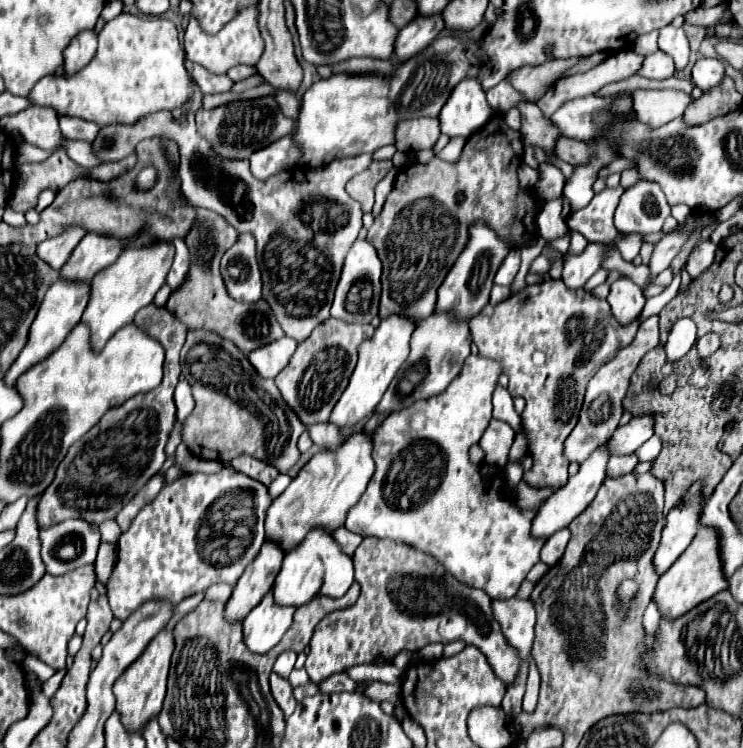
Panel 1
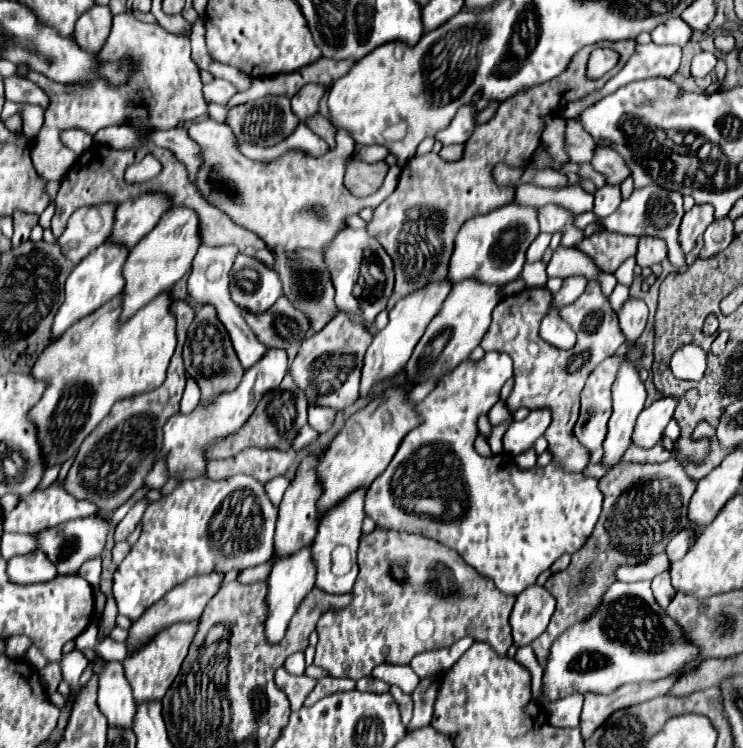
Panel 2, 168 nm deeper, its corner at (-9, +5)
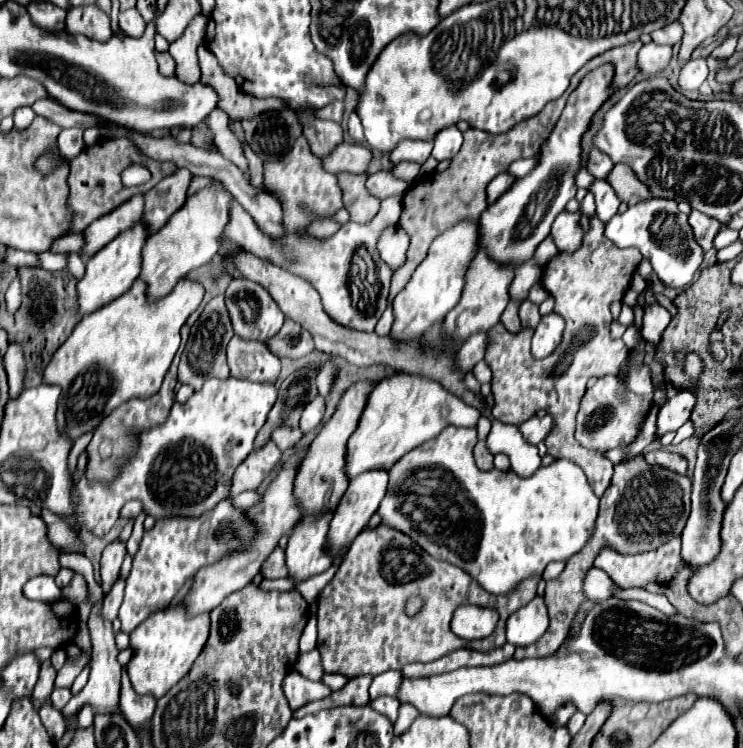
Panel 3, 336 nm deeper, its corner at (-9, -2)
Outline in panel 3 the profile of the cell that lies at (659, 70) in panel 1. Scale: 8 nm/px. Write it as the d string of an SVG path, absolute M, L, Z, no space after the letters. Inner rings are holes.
M648 43L648 45L642 45L642 49L638 51L640 71L646 73L648 77L662 73L662 69L668 65L670 59L672 59L672 47L670 45Z

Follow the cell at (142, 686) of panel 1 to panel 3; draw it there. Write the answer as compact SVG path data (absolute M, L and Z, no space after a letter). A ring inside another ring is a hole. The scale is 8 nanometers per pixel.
M182 603L174 607L164 607L162 611L152 613L140 627L130 633L130 649L134 651L128 663L128 677L138 695L154 695L156 699L164 697L192 667L192 663L202 653L210 633L210 615L202 613L196 617L186 615Z

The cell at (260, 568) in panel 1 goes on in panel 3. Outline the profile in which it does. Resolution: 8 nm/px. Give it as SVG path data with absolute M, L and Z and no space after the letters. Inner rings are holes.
M356 381L352 387L348 387L340 397L334 415L324 423L324 427L320 429L320 433L312 441L310 449L306 451L306 455L300 463L300 471L296 475L296 481L294 481L294 495L300 503L304 517L306 515L322 515L326 511L332 511L338 505L338 501L342 499L342 495L348 487L348 475L344 471L346 445L348 445L350 435L358 427L358 421L360 421L364 407L366 407L370 391L372 391L370 381Z

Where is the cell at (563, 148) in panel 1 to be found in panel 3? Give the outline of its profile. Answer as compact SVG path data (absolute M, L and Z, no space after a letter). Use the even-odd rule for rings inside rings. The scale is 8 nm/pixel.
M624 163L614 165L614 171L612 171L612 175L608 175L606 181L612 185L616 195L628 205L636 205L640 201L652 199L650 189L644 187L644 183L636 177L636 173Z

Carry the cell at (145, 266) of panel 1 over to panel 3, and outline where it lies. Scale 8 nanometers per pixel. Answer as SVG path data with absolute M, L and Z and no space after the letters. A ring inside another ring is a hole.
M214 181L212 185L192 193L184 207L172 215L172 219L156 233L152 233L144 245L144 259L142 259L142 275L148 283L148 297L162 299L166 297L176 283L186 277L192 269L198 269L212 261L218 253L222 231L228 223L230 211L230 191L220 183Z

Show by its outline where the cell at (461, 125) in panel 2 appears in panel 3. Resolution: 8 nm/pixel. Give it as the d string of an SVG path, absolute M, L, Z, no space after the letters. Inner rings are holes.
M452 125L442 129L436 137L434 137L434 149L432 149L432 157L436 161L444 161L444 159L452 159L456 155L456 151L462 147L462 133Z

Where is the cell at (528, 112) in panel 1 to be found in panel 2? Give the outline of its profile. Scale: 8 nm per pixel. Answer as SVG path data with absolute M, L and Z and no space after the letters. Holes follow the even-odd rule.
M568 120L568 126L564 130L564 150L568 158L576 164L590 162L592 160L592 148L594 148L592 136L582 128L578 120Z

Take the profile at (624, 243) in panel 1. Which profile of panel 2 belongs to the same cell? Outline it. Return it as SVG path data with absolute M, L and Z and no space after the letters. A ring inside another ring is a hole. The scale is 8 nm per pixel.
M630 256L630 258L628 258L628 260L614 272L616 280L622 282L622 284L626 284L626 286L630 286L632 280L634 280L634 266L636 266L636 258Z

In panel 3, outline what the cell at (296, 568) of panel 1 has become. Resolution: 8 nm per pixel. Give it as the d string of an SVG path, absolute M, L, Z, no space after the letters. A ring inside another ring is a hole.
M366 471L354 479L350 479L350 487L344 493L344 497L340 499L340 503L334 511L334 519L330 523L328 543L330 543L332 555L336 555L336 551L340 551L340 547L354 541L354 537L368 525L368 519L376 513L380 501L386 495L386 487L388 487L388 471Z

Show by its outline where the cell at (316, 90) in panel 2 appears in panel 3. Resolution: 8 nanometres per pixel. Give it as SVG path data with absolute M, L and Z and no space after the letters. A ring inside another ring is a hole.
M304 111L304 113L300 113L300 117L302 117L302 123L304 123L304 137L308 139L312 153L316 157L330 155L344 141L342 139L344 131L342 131L340 123L314 119L312 111Z

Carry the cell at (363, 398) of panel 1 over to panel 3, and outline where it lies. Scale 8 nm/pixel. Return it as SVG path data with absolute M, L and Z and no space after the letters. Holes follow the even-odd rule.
M462 221L456 223L452 229L444 231L440 237L434 239L426 259L416 267L408 285L394 297L394 327L392 337L398 341L412 341L424 335L436 321L442 321L444 315L458 305L464 289L464 275L470 269L472 259L480 249L480 233L478 223Z

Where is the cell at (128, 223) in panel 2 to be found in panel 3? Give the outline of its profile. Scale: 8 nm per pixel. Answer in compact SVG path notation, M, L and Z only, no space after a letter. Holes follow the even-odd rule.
M176 169L170 177L162 179L156 187L144 193L146 205L142 219L146 221L152 233L164 227L168 219L186 203L192 177L194 175L188 169Z

